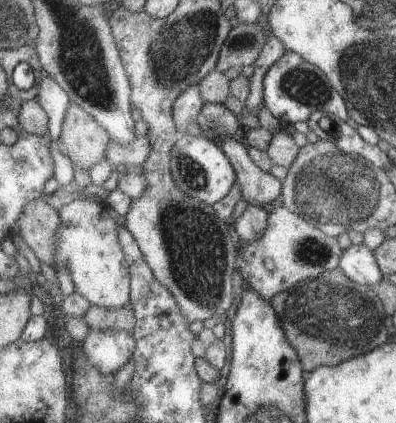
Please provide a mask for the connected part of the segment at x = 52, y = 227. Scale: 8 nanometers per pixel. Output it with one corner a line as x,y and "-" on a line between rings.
43,199
32,200
17,222
20,236
33,250
37,259
49,265
56,262
54,236
61,226
60,212

